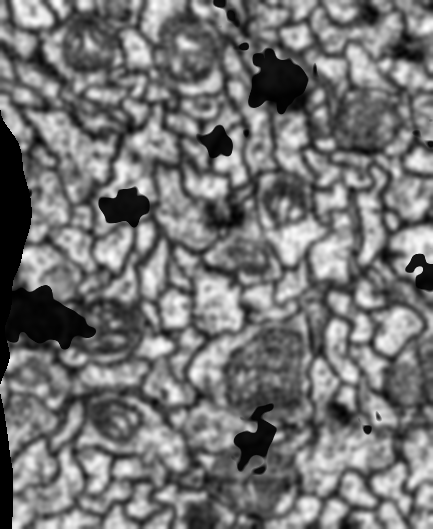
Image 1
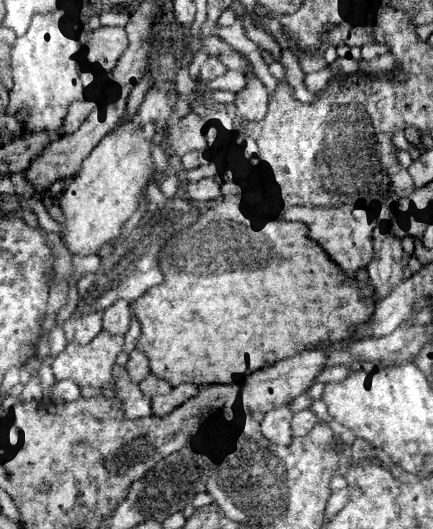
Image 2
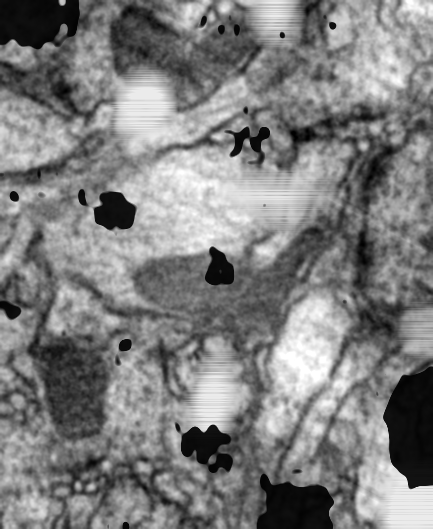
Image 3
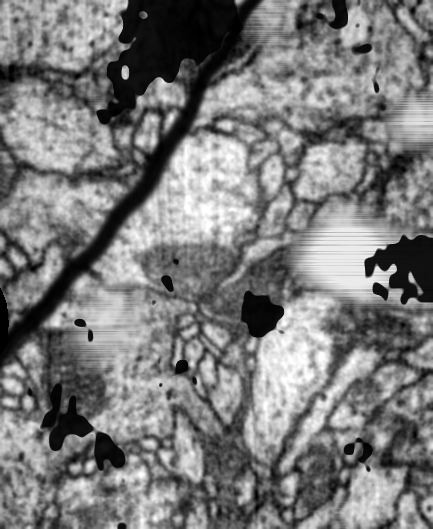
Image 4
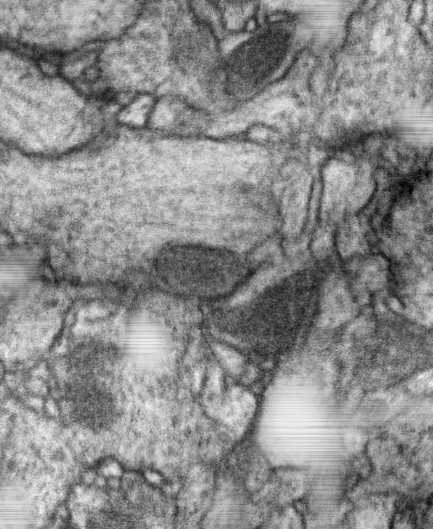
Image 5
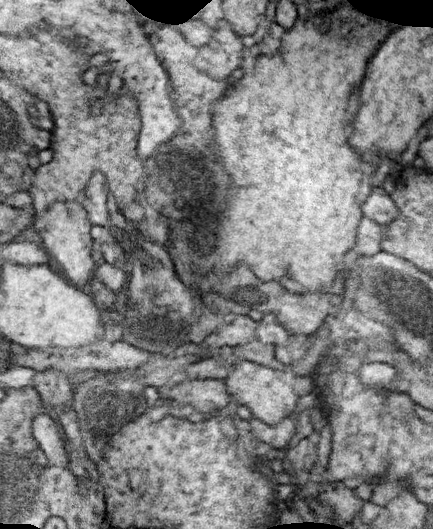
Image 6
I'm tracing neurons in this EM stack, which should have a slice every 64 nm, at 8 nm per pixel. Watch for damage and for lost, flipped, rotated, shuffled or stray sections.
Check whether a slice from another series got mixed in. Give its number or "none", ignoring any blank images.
1

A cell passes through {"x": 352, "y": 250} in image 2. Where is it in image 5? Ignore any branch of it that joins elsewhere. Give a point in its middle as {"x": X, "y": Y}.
{"x": 109, "y": 318}

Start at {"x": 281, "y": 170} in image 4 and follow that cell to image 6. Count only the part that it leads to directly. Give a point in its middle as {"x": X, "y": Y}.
{"x": 232, "y": 330}

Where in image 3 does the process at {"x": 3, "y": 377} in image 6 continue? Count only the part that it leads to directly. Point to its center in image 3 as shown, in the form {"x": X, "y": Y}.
{"x": 352, "y": 411}

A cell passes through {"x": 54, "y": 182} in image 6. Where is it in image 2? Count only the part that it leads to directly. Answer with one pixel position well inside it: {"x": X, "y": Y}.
{"x": 338, "y": 151}

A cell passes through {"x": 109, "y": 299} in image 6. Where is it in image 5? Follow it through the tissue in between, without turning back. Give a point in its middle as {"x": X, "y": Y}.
{"x": 251, "y": 373}

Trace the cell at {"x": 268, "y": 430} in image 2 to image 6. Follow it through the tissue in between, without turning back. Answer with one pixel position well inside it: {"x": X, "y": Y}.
{"x": 369, "y": 232}

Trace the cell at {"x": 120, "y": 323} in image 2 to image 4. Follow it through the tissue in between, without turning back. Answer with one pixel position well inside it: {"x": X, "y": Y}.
{"x": 299, "y": 220}

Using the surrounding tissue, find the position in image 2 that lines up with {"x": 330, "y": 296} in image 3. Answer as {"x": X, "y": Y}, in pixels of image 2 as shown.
{"x": 89, "y": 224}

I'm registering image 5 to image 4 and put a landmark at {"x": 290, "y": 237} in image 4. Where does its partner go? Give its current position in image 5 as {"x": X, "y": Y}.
{"x": 315, "y": 255}

